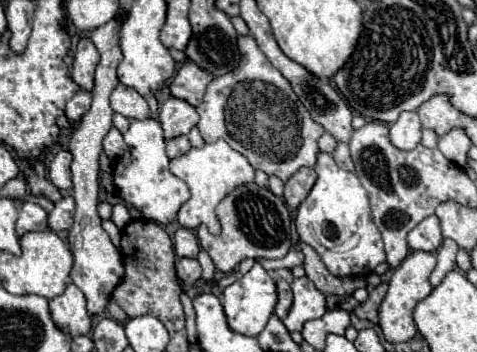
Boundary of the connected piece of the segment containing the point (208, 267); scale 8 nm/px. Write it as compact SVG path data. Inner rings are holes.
M201 249L197 256L197 260L199 261L203 270L202 279L204 281L210 281L210 279L214 277L214 263L212 263L212 259L206 255L206 251Z

